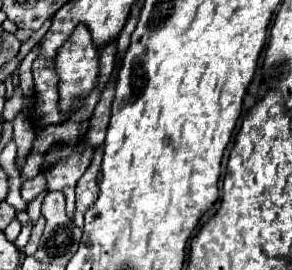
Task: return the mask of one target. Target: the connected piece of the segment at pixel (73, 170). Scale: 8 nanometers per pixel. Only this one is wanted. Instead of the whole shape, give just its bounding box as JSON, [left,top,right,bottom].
[45,141,96,217]

